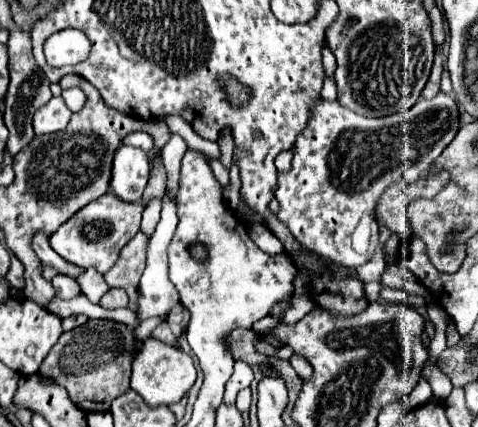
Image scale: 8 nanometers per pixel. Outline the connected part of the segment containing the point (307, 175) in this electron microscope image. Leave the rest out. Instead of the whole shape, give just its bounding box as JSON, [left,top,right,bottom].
[275,91,459,269]

